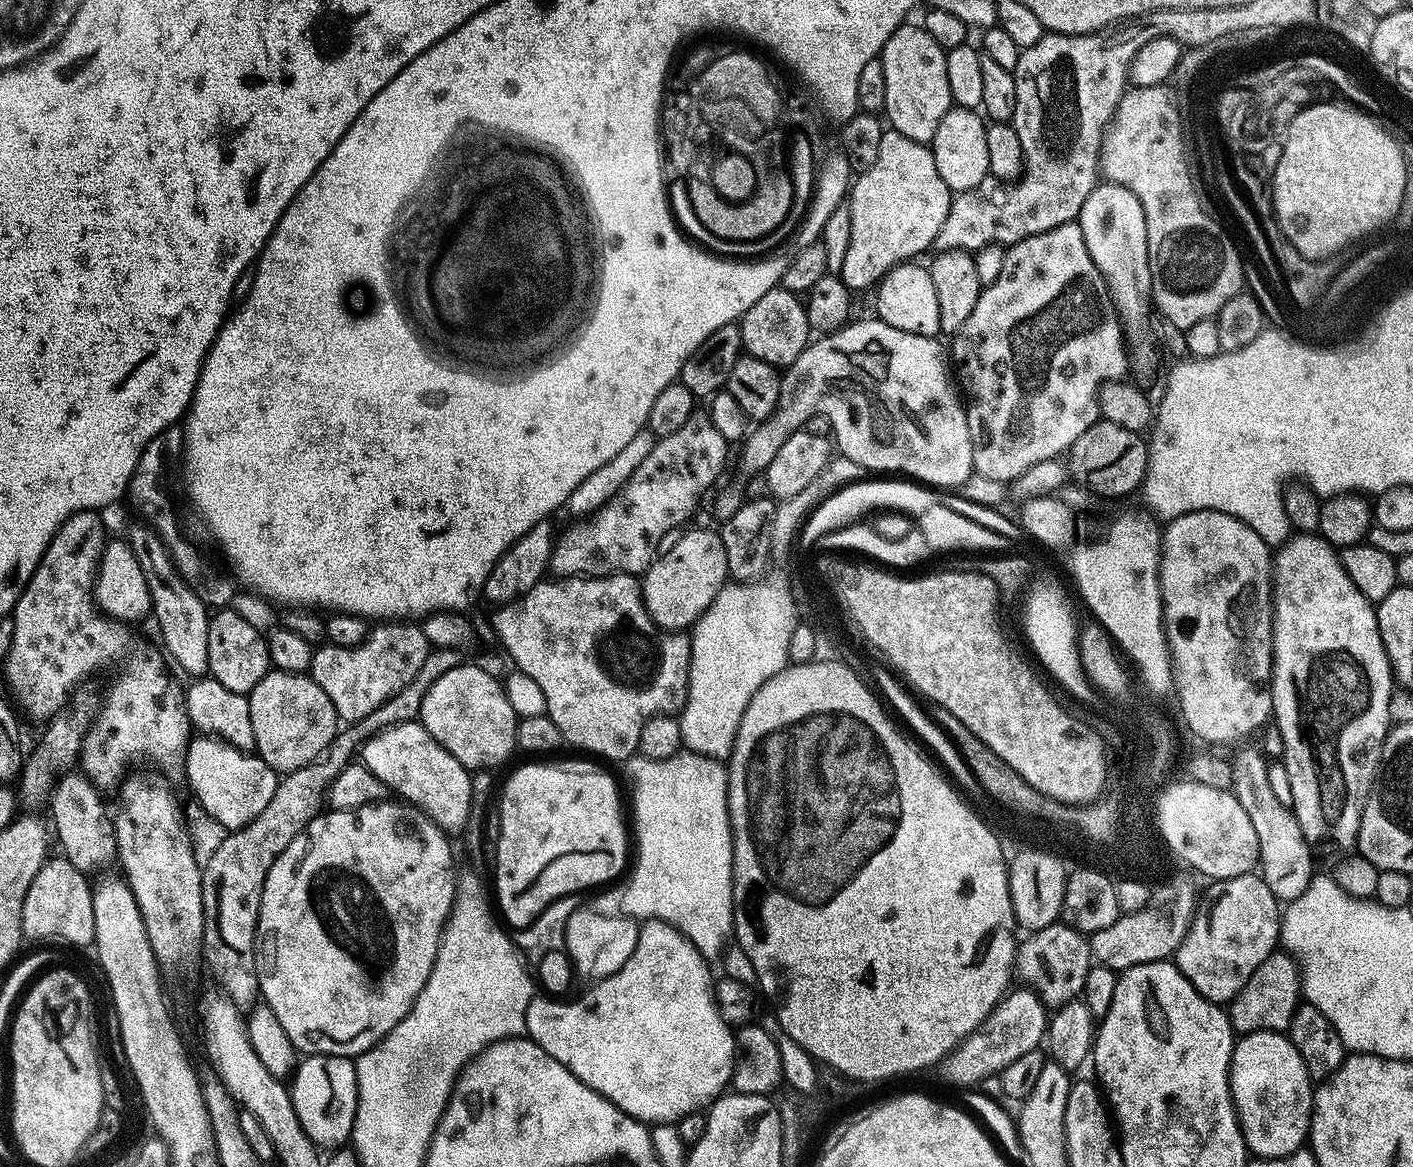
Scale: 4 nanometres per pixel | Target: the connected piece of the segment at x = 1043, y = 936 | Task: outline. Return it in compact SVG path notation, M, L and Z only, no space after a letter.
M1063 922L1033 931L1029 936L1032 937L1019 945L1016 954L1019 979L1021 976L1025 985L1036 989L1045 1005L1059 1006L1077 999L1083 993L1086 976L1094 963L1089 937Z

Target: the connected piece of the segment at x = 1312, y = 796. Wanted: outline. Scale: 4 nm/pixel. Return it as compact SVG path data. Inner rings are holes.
M1293 535L1274 556L1272 716L1274 727L1282 734L1284 743L1282 763L1290 774L1291 809L1302 834L1317 849L1324 849L1324 840L1318 842L1324 830L1322 806L1342 808L1342 834L1348 834L1348 842L1355 840L1352 834L1354 828L1360 828L1360 817L1364 813L1364 808L1358 808L1358 804L1363 804L1360 798L1362 794L1373 791L1382 764L1380 755L1386 749L1392 720L1390 702L1393 691L1392 663L1380 637L1373 601L1365 598L1350 582L1337 549L1321 535ZM1336 754L1340 754L1342 760L1348 760L1352 754L1352 768L1346 768L1344 762L1340 772ZM1344 796L1348 796L1348 802L1342 802Z

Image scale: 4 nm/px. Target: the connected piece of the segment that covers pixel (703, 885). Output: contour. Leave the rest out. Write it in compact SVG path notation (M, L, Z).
M682 750L677 756L671 756L665 760L646 760L632 758L627 761L626 767L636 783L636 789L632 792L632 816L636 819L636 832L634 828L634 844L640 847L640 853L635 853L636 869L624 888L623 915L632 917L637 922L645 920L661 920L674 927L690 941L704 957L705 961L719 961L725 955L730 941L734 936L732 927L732 819L728 813L728 769L721 761L711 760L709 756L700 756L696 752Z

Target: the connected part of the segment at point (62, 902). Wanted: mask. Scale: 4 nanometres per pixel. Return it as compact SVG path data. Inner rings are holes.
M49 858L44 861L42 870L30 882L30 890L26 890L26 902L22 906L22 926L25 937L31 940L61 940L64 944L73 944L76 948L84 948L96 939L94 930L94 902L92 901L93 885L88 884L89 877L80 872L68 860Z

